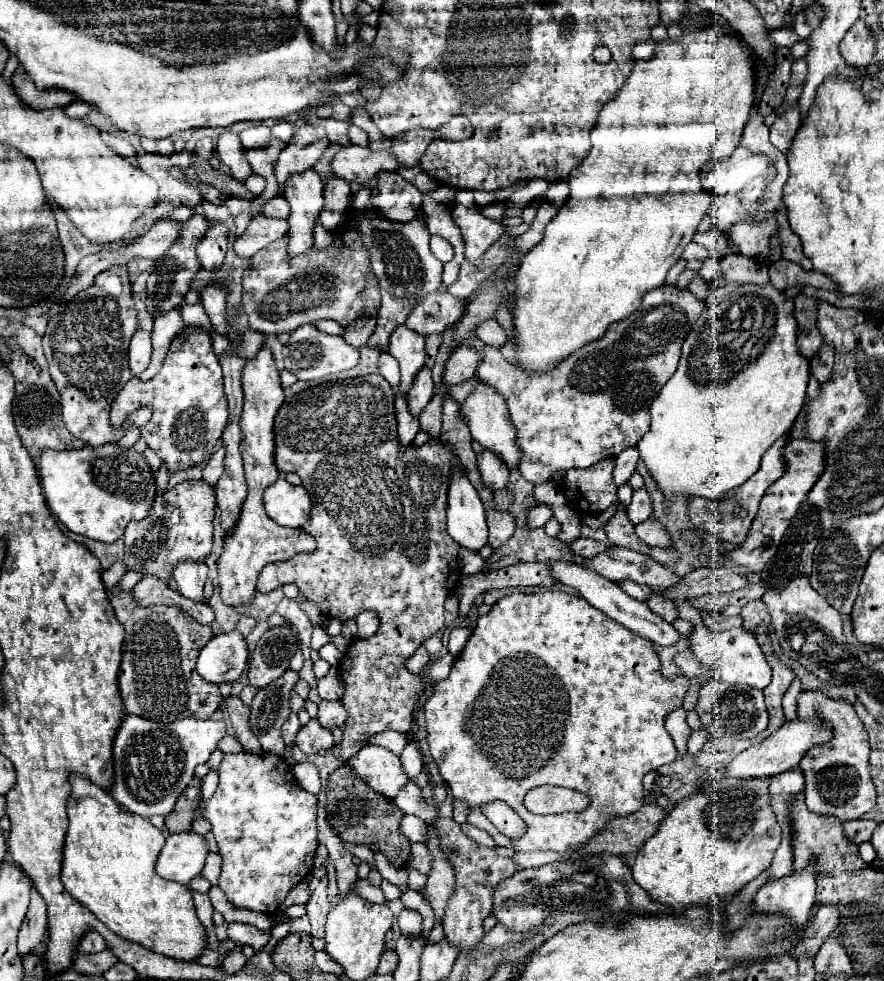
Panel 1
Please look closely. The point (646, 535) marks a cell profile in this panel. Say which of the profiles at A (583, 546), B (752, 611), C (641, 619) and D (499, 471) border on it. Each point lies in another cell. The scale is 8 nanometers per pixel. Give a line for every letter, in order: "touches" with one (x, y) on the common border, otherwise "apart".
A: apart
B: apart
C: apart
D: apart

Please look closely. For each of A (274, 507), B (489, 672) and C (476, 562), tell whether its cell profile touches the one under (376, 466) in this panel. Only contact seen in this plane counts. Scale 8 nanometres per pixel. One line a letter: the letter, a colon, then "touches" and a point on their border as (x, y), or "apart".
A: touches (312, 505)
B: touches (446, 677)
C: touches (457, 561)

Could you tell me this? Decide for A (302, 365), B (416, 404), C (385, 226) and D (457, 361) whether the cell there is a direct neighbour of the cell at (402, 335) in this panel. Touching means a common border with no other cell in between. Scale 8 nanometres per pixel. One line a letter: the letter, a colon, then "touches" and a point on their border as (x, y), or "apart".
A: apart
B: touches (413, 380)
C: touches (391, 334)
D: apart

